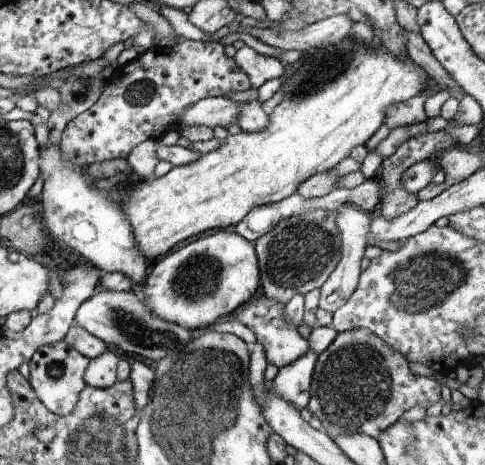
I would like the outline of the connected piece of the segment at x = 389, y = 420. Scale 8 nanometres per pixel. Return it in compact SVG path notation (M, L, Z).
M358 327L341 333L330 346L319 354L317 366L310 387L307 408L314 418L318 417L324 430L332 438L337 435L364 433L375 438L400 419L413 406L427 406L440 398L440 383L434 377L413 374L408 361L378 335L367 328Z

